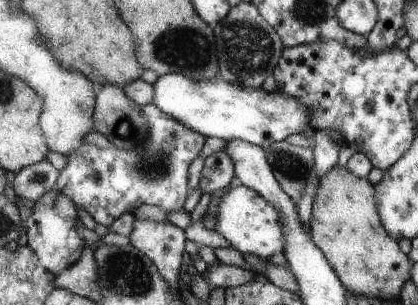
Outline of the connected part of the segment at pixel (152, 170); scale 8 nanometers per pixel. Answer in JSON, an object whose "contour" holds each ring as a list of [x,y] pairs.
{"contour":[[[152,103],[141,106],[145,121],[148,123],[146,138],[135,147],[98,148],[85,143],[78,150],[67,154],[66,165],[59,170],[54,190],[69,197],[77,209],[88,212],[97,224],[109,227],[117,218],[126,213],[134,214],[143,204],[158,206],[165,213],[180,211],[191,195],[189,192],[189,166],[205,146],[205,136],[183,126],[175,119],[164,114]]]}

